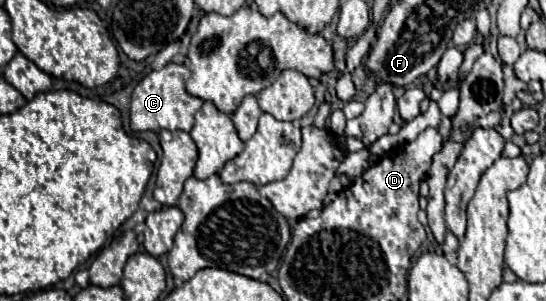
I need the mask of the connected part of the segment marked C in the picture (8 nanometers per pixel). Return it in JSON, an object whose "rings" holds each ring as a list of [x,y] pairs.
{"rings":[[[168,64],[162,70],[152,70],[146,74],[132,92],[130,104],[130,128],[132,132],[160,132],[160,130],[184,130],[190,132],[194,124],[194,114],[200,110],[202,100],[186,92],[184,84],[190,78],[190,70],[184,64]]]}

